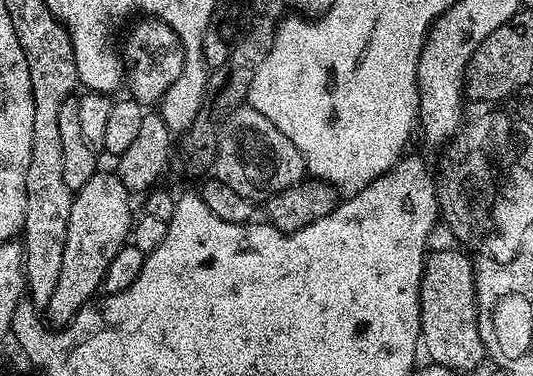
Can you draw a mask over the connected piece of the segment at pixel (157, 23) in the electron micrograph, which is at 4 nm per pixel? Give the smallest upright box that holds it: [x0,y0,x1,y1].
[123,18,185,106]

